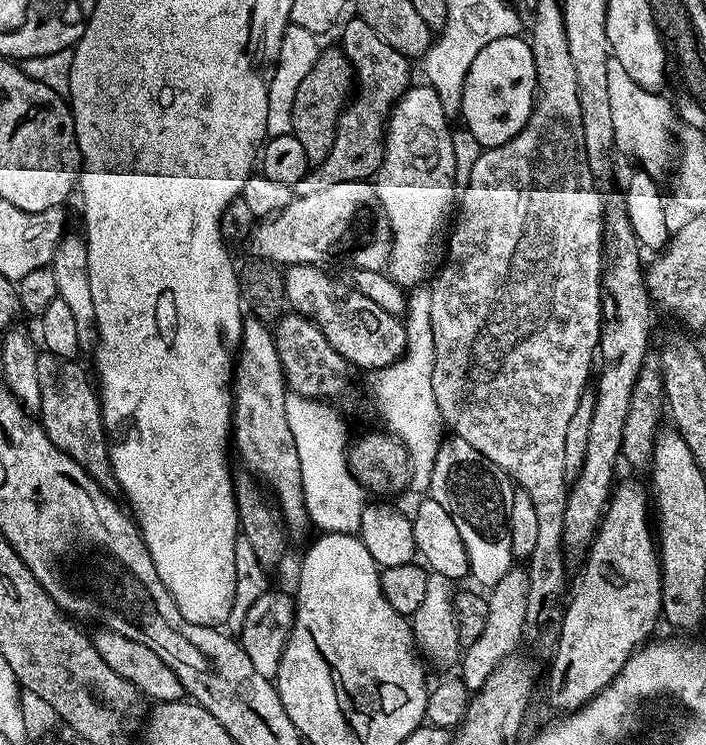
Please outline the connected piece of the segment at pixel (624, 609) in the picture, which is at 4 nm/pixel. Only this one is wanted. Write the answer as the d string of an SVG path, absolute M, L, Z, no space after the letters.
M624 480L615 485L614 491L605 507L603 517L583 561L584 573L580 576L580 585L572 596L572 601L564 608L564 618L560 621L560 630L555 637L556 653L552 656L552 670L548 674L548 692L552 700L568 714L584 707L595 698L606 685L626 666L628 659L637 648L649 643L652 631L662 620L660 603L660 558L658 544L654 539L654 528L650 523L650 502L646 488L636 480Z

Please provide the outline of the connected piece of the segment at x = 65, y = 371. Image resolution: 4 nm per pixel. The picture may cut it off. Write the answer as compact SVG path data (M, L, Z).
M47 350L41 351L38 355L38 390L38 420L50 442L70 454L70 458L81 464L101 486L111 485L114 476L108 457L108 436L104 433L104 419L100 413L100 397L80 362L64 360Z

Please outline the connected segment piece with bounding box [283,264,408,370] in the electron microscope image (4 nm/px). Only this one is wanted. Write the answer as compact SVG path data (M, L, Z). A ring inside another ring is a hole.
M315 264L287 265L283 269L287 307L313 320L322 334L326 334L326 342L330 342L353 369L385 368L400 359L408 345L401 317L386 314L382 306L370 302L370 298L353 288L347 279L339 280L324 270Z

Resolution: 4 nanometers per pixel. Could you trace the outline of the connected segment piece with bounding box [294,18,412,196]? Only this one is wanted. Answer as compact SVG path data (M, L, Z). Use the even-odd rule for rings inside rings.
M358 18L345 19L339 29L339 47L352 63L354 73L354 95L349 99L334 134L334 146L322 163L315 165L294 186L296 196L315 194L317 190L326 190L334 182L354 182L375 177L384 161L384 138L392 107L401 94L410 87L408 80L412 72L408 69L409 57L402 55L394 46L382 42L366 22Z

